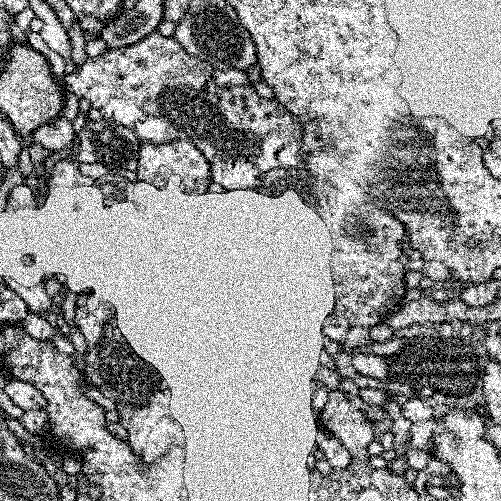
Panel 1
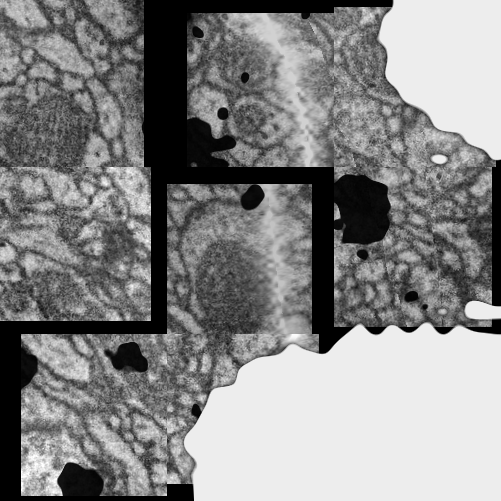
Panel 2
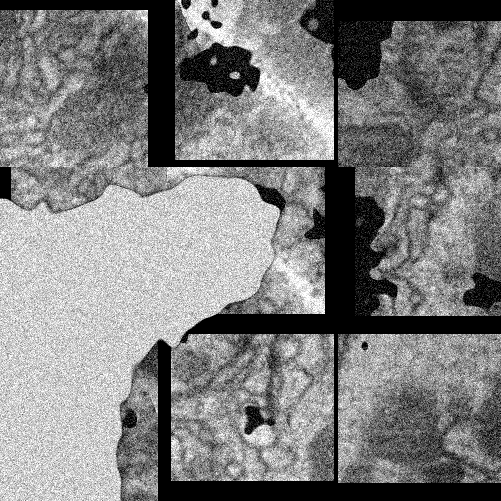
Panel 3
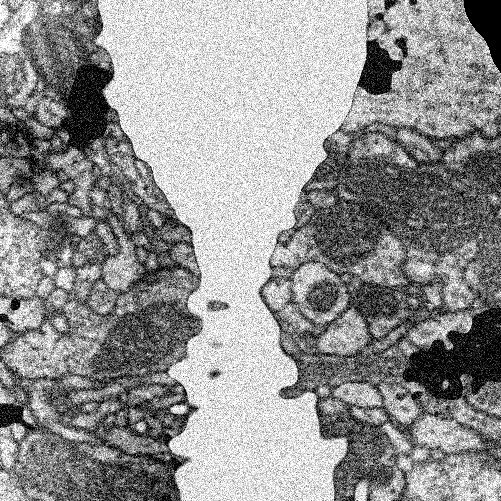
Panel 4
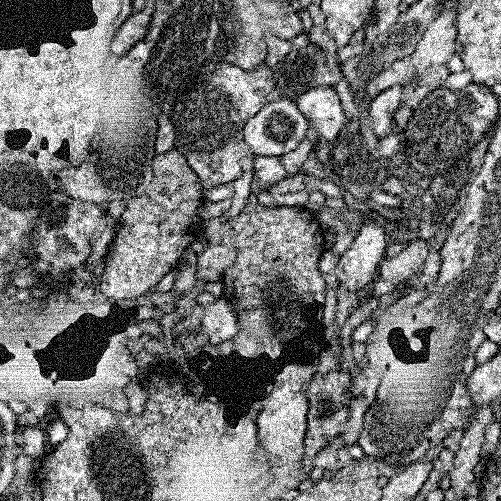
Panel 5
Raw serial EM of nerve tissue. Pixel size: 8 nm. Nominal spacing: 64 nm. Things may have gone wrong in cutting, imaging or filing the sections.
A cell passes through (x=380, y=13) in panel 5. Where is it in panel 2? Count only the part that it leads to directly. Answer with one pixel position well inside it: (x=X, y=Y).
(x=92, y=41)

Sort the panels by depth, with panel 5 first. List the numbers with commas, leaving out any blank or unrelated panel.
5, 4, 3, 2, 1

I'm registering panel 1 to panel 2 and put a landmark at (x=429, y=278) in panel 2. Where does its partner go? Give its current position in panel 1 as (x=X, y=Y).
(x=343, y=411)

